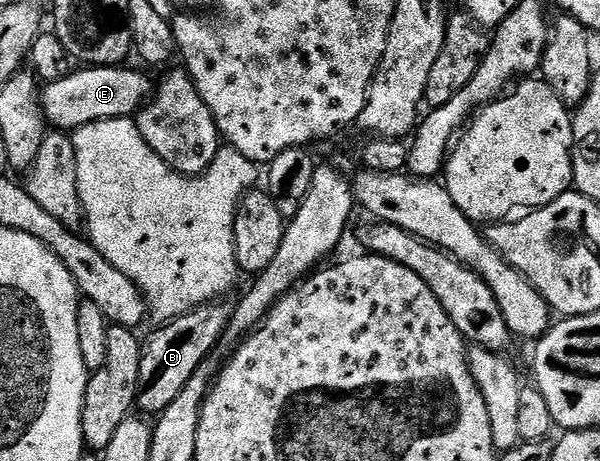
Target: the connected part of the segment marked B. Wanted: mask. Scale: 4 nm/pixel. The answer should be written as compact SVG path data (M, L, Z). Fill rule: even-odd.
M228 301L201 303L199 307L157 328L155 335L145 340L140 361L140 390L137 410L146 417L161 415L172 401L176 401L176 393L188 385L188 377L196 373L201 363L211 358L214 346L222 343L222 335L226 331L228 321L234 312L234 303Z

